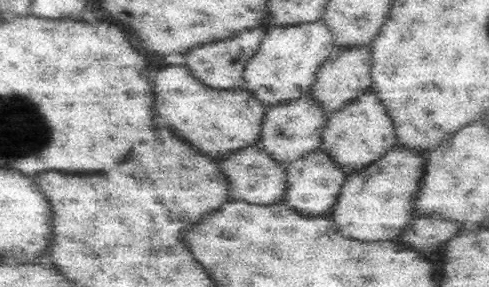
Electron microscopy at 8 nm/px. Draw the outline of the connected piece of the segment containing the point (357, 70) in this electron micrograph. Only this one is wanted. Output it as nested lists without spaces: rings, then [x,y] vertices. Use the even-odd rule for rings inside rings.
[[[357,43],[357,45],[337,45],[329,59],[322,65],[318,73],[318,82],[311,91],[322,99],[326,107],[336,110],[349,101],[358,98],[364,91],[374,85],[374,44]]]

